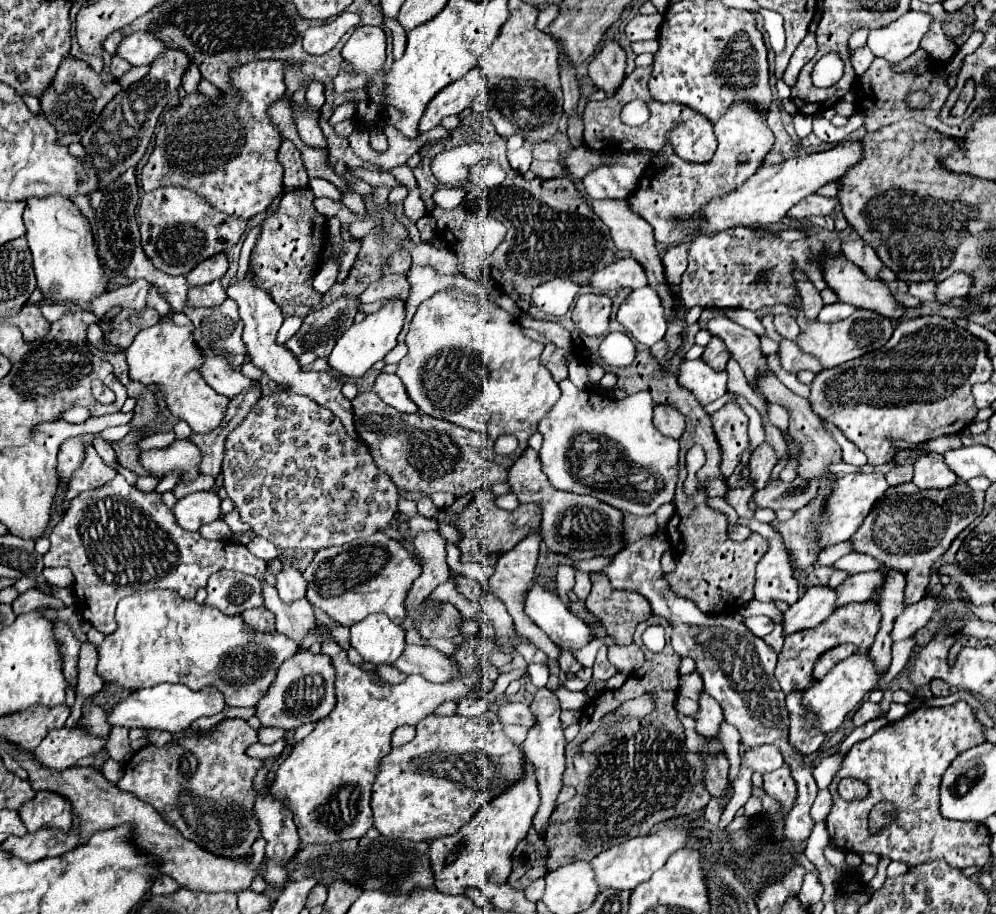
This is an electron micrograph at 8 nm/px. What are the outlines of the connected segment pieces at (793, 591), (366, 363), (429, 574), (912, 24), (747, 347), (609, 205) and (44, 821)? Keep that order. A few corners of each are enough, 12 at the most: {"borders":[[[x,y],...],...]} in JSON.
{"borders":[[[738,518],[770,540],[756,568],[756,600],[798,600],[788,552],[774,528]],[[388,300],[342,334],[330,366],[360,378],[396,346],[406,302]],[[424,532],[412,548],[424,570],[410,590],[412,602],[426,598],[450,578],[446,540]],[[908,10],[870,30],[866,46],[900,62],[918,50],[930,14]],[[714,316],[700,330],[718,336],[750,384],[768,370],[754,332]],[[592,200],[616,246],[632,252],[666,316],[686,312],[670,296],[654,232],[626,200]],[[38,792],[18,814],[28,832],[72,824],[70,804]]]}

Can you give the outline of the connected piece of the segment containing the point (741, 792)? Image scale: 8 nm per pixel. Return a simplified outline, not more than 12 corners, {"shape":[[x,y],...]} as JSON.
{"shape":[[742,760],[718,830],[732,822],[736,810],[752,796],[752,770]]}

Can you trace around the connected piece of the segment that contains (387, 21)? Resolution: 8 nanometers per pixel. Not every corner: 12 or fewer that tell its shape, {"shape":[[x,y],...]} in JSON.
{"shape":[[390,16],[384,26],[392,32],[394,58],[406,50],[406,30]]}

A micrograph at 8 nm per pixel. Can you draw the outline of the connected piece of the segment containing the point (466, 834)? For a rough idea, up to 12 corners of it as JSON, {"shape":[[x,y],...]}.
{"shape":[[534,770],[430,842],[442,894],[502,884],[538,810]]}

